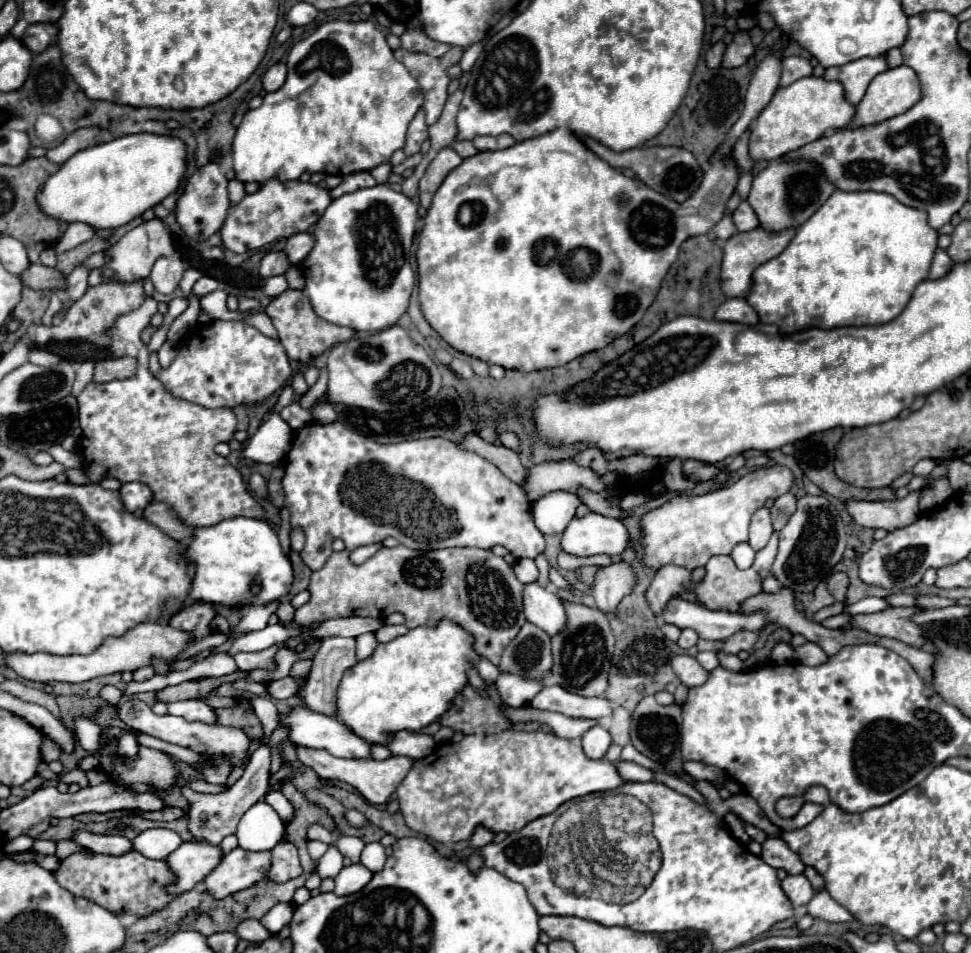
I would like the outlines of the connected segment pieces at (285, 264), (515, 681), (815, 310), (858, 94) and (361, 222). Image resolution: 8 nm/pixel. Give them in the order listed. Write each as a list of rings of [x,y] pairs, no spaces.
[[[270,251],[262,257],[262,265],[260,265],[260,275],[262,277],[274,277],[274,275],[282,275],[290,269],[290,261],[286,257],[284,251]]]
[[[502,673],[496,683],[496,689],[500,699],[506,705],[524,707],[534,699],[534,695],[542,689],[542,685],[544,685],[542,681],[532,681],[532,679],[522,679],[510,673]]]
[[[834,191],[826,203],[798,227],[790,245],[752,273],[752,287],[746,301],[754,307],[760,323],[772,323],[784,335],[810,327],[862,327],[882,325],[898,317],[910,301],[916,285],[928,277],[936,251],[938,231],[926,223],[924,211],[898,203],[892,195],[876,191]]]
[[[886,55],[880,57],[866,57],[866,59],[858,59],[852,63],[846,63],[842,67],[830,67],[824,73],[824,79],[830,81],[840,81],[846,89],[846,99],[854,105],[858,105],[868,89],[868,83],[882,71],[888,69],[886,63]]]
[[[394,177],[370,189],[358,189],[334,199],[324,211],[322,219],[316,223],[316,245],[302,261],[302,271],[306,279],[306,295],[318,317],[326,319],[328,323],[344,325],[354,331],[382,331],[396,325],[396,321],[408,309],[408,299],[414,289],[414,271],[408,259],[416,233],[418,211],[404,193],[390,187],[392,181]]]

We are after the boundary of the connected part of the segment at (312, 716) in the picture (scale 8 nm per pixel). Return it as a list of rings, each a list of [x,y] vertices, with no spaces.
[[[292,705],[286,713],[280,715],[280,725],[284,725],[288,729],[288,737],[292,743],[296,743],[298,747],[306,747],[306,749],[326,749],[328,753],[332,753],[334,757],[370,757],[370,745],[358,737],[350,727],[346,727],[340,719],[312,711],[304,705]]]

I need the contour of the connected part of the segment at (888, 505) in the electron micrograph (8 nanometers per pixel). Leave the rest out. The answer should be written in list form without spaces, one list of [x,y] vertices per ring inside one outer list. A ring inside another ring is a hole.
[[[912,491],[904,499],[896,501],[846,501],[846,511],[860,527],[882,527],[886,531],[894,531],[920,517],[920,495],[922,491]]]

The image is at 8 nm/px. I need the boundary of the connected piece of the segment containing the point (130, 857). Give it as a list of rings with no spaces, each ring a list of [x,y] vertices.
[[[84,849],[68,855],[66,859],[60,859],[54,877],[74,897],[84,897],[116,915],[126,913],[138,919],[164,909],[176,897],[164,891],[166,885],[176,883],[176,877],[170,871],[168,863],[164,859],[148,859],[138,851],[128,851],[124,855],[102,855]]]

